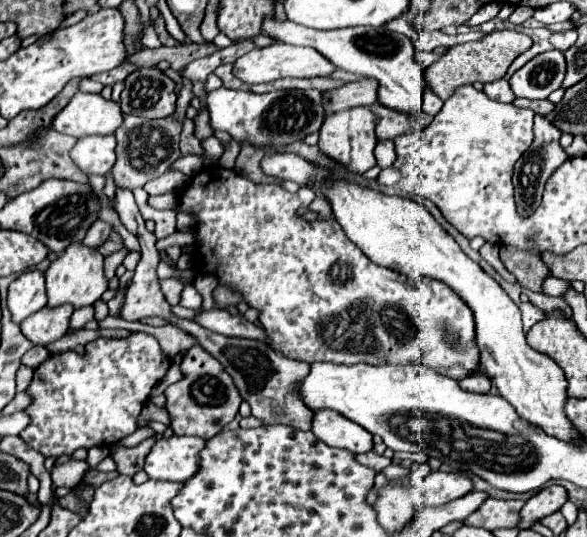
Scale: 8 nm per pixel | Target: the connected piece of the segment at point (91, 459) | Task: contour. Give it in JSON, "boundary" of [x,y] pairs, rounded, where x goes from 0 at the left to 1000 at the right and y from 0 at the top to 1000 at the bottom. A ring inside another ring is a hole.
{"boundary":[[[153,834],[153,838],[150,838],[150,853],[147,853],[147,860],[153,864],[153,872],[160,872],[160,868],[164,868],[167,860],[174,860],[184,845],[187,845],[184,834]]]}

